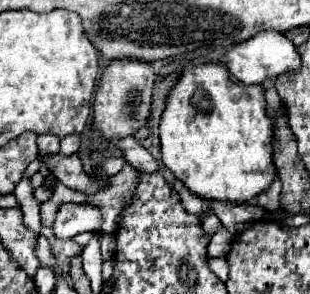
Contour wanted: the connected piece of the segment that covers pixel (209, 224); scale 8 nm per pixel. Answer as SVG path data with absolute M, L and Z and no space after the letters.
M206 216L204 220L202 220L202 232L204 232L204 236L208 236L208 238L212 238L214 236L214 232L220 228L220 220L216 218L216 216Z

